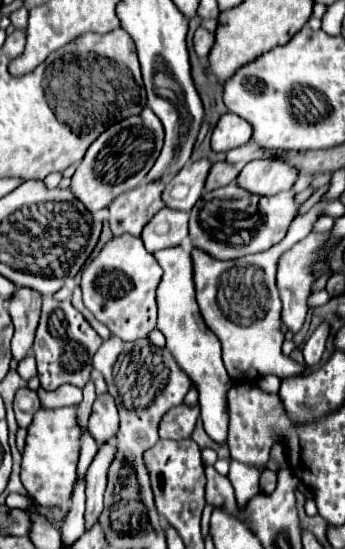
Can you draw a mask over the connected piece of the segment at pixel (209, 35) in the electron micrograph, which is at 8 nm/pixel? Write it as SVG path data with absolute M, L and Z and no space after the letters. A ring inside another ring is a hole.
M198 28L196 34L194 34L194 50L196 50L196 54L202 60L206 60L212 46L214 46L214 32L208 32L206 28Z

